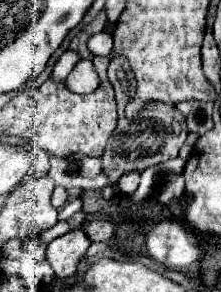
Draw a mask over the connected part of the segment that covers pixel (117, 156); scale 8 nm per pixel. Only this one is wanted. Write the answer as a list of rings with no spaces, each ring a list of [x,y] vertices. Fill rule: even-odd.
[[[159,103],[159,107],[143,109],[133,119],[127,119],[123,113],[119,113],[119,125],[117,125],[113,137],[109,137],[109,145],[105,147],[105,153],[101,155],[103,173],[109,177],[111,185],[115,185],[123,173],[129,173],[129,171],[143,173],[145,169],[161,165],[179,155],[179,149],[187,137],[187,131],[183,129],[181,135],[173,135],[173,131],[171,131],[173,119],[177,119],[185,125],[185,117],[177,111],[177,107],[167,105],[167,103]],[[125,133],[129,133],[127,141],[125,141]]]

